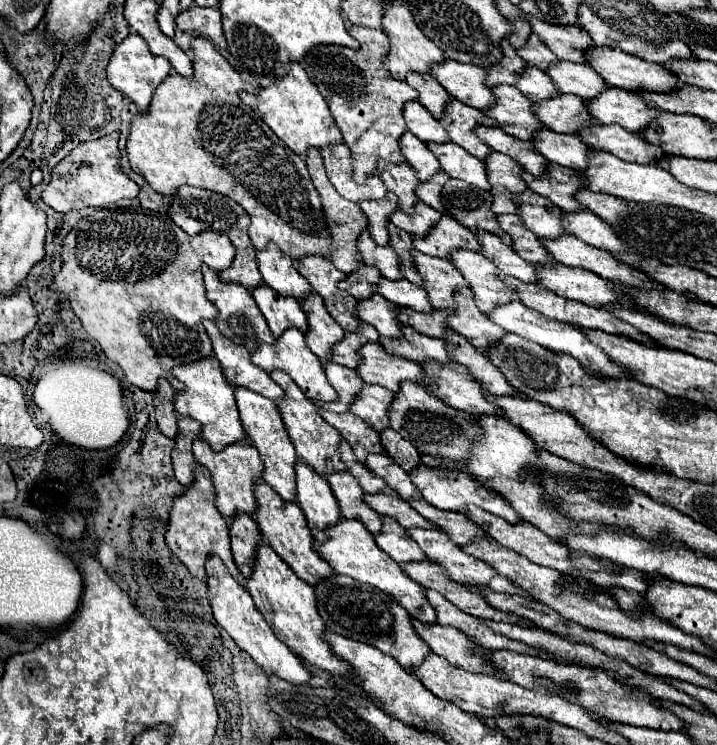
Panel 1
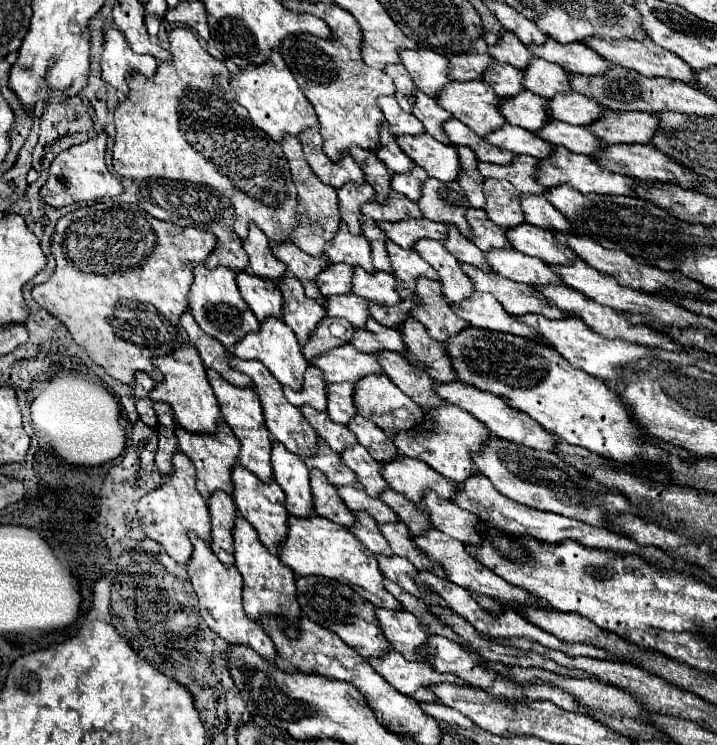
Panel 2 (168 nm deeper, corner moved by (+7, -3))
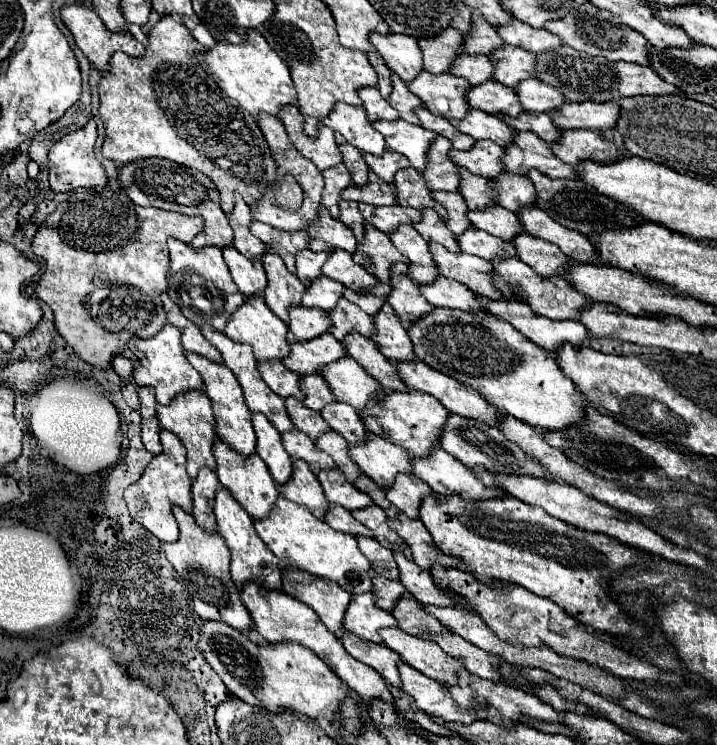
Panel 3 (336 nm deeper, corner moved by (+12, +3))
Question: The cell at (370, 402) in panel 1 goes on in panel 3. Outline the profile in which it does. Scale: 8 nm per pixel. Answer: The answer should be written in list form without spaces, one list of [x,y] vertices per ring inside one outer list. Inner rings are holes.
[[[308,375],[302,379],[302,391],[306,393],[304,405],[308,405],[310,409],[320,411],[322,407],[326,407],[328,403],[334,403],[334,393],[328,387],[326,379],[320,375]]]

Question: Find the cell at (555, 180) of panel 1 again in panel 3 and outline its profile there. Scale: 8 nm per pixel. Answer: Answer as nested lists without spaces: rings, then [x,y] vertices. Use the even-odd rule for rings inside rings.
[[[478,141],[476,147],[472,147],[470,151],[452,149],[450,155],[452,155],[456,165],[466,167],[474,175],[500,177],[502,173],[506,173],[504,165],[502,165],[504,147],[500,147],[500,145],[492,143],[492,141]]]

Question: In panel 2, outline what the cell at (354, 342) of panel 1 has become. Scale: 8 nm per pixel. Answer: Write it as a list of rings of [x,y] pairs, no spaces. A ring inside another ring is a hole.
[[[325,317],[325,321],[321,321],[321,325],[317,325],[317,331],[313,331],[309,345],[301,347],[301,353],[307,359],[313,359],[315,355],[323,353],[325,349],[333,349],[333,347],[349,343],[353,331],[355,329],[353,329],[353,325],[349,325],[349,321]]]

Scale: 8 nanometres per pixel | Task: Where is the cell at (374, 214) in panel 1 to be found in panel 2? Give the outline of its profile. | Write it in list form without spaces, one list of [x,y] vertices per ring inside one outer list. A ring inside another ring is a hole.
[[[347,183],[347,185],[343,185],[343,187],[337,189],[341,219],[347,223],[349,231],[353,235],[361,233],[361,223],[359,223],[359,215],[361,215],[359,207],[361,207],[361,203],[373,201],[373,195],[375,195],[375,191],[367,183],[363,183],[363,185]]]

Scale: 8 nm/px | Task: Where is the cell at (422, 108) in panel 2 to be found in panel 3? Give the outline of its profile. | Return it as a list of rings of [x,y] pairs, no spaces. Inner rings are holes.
[[[396,73],[392,75],[392,85],[394,85],[394,89],[392,89],[392,95],[390,95],[388,103],[400,111],[400,117],[404,121],[420,125],[420,121],[416,117],[416,107],[424,107],[422,99],[418,99]]]

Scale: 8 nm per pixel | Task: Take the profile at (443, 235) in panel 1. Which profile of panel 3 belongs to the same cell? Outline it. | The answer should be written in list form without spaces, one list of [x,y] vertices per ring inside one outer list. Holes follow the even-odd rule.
[[[360,205],[360,213],[364,215],[364,219],[368,223],[372,223],[374,227],[378,227],[384,233],[394,233],[396,227],[400,223],[408,223],[414,225],[418,221],[422,221],[422,213],[412,209],[412,207],[402,207],[402,205],[394,205],[394,207],[372,207],[372,205]]]

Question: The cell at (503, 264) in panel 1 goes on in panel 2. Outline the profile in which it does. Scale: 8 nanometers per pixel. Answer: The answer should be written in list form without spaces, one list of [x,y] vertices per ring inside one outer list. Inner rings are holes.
[[[447,225],[447,237],[445,237],[443,245],[457,261],[479,267],[481,271],[491,271],[491,267],[485,261],[485,253],[481,249],[477,249],[477,245],[473,241],[463,237],[455,225]]]

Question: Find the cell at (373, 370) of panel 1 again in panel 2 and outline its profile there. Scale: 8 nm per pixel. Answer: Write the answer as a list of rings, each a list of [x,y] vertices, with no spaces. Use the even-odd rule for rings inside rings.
[[[351,343],[329,349],[329,353],[321,353],[321,357],[317,357],[317,361],[309,361],[309,365],[321,369],[327,383],[357,383],[365,375],[381,373],[375,355],[361,353]]]

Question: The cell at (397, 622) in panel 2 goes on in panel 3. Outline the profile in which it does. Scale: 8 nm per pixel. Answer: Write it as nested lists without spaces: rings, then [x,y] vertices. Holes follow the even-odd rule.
[[[372,593],[352,595],[352,601],[350,601],[346,617],[344,617],[344,625],[354,635],[358,635],[366,641],[372,641],[372,643],[382,643],[382,637],[378,633],[380,629],[398,627],[394,615],[382,611],[376,605],[376,597]]]

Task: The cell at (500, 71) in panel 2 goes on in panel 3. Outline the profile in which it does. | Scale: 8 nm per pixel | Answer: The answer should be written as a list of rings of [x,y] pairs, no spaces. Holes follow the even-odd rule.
[[[460,55],[460,63],[456,63],[456,71],[450,71],[458,77],[468,79],[472,85],[480,85],[492,79],[494,63],[488,55]]]

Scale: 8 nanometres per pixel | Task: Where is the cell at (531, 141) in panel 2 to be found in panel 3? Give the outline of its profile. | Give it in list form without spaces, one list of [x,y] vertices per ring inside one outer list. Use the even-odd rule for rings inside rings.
[[[472,109],[462,121],[452,121],[452,123],[460,133],[466,133],[478,141],[490,139],[494,143],[500,143],[502,147],[514,143],[514,137],[518,135],[518,131],[508,123],[504,123],[498,115],[488,115],[480,109]]]

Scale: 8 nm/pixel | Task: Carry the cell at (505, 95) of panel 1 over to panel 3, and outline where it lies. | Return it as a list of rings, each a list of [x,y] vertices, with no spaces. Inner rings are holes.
[[[422,71],[418,79],[408,83],[408,87],[434,115],[460,121],[470,111],[466,95],[472,85],[464,77],[456,77],[452,73],[432,75],[428,71]]]

